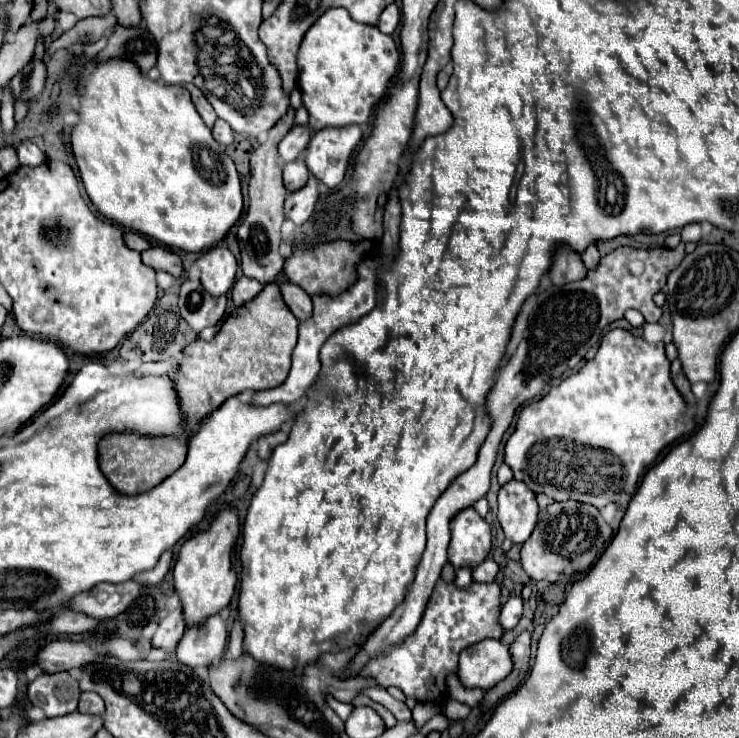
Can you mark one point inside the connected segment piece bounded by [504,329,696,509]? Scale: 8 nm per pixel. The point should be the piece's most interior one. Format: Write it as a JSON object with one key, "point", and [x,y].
{"point":[591,438]}

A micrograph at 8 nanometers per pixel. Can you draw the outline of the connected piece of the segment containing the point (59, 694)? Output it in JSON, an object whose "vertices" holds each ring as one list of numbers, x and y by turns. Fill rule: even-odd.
{"vertices":[[60,671,56,675,40,675,28,685,30,703,40,707,46,717,58,717,76,711,78,697,80,687,70,671]]}

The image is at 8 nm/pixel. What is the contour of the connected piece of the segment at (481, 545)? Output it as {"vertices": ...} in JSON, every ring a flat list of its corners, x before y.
{"vertices":[[474,507,456,513,450,521,450,531,448,561,454,569,478,567,492,549,492,527]]}

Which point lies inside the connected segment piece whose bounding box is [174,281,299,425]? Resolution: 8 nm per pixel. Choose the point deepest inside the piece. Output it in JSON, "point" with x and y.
{"point":[252,350]}

